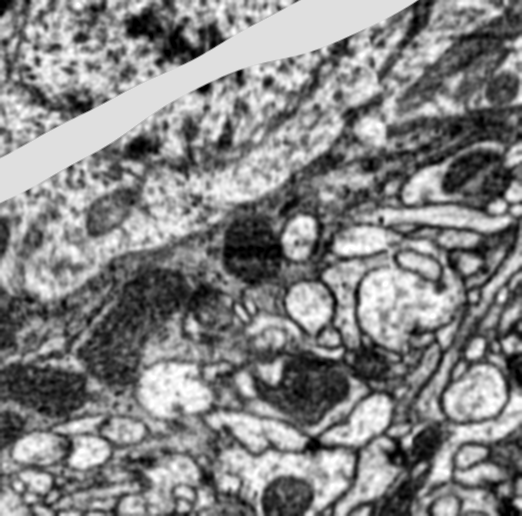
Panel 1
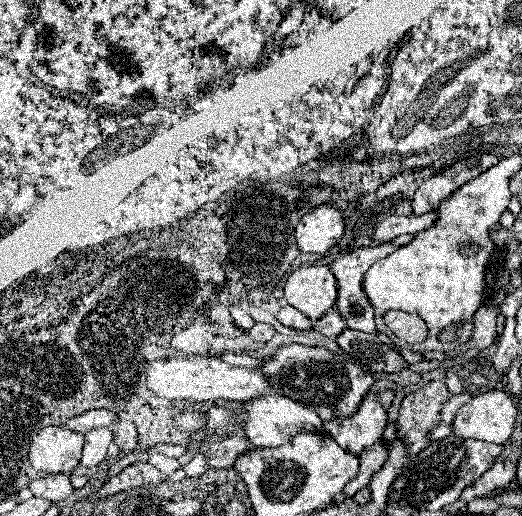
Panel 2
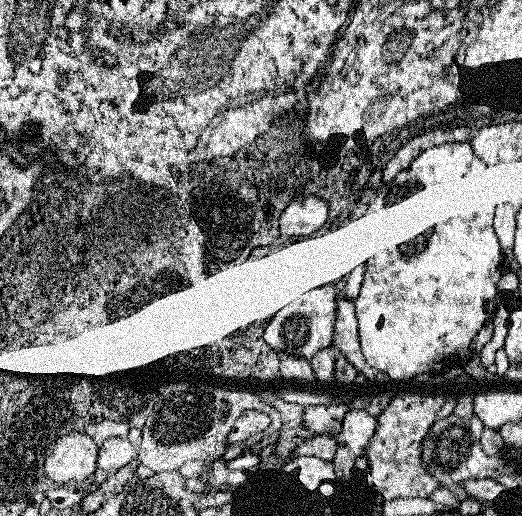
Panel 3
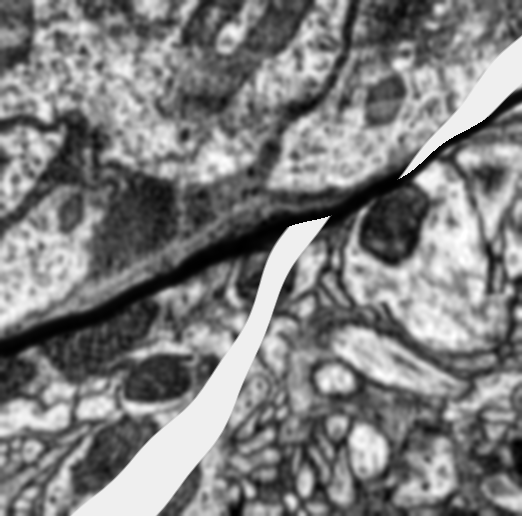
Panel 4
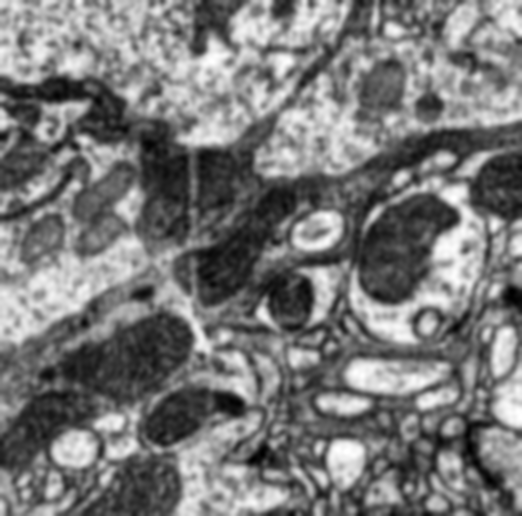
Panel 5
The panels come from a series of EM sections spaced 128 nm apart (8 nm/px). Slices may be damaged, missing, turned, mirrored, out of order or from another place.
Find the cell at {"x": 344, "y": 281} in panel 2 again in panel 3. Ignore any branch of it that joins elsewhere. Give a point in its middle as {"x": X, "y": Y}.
{"x": 347, "y": 338}

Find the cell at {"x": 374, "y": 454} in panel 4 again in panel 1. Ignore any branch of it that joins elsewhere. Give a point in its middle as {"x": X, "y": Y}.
{"x": 370, "y": 418}

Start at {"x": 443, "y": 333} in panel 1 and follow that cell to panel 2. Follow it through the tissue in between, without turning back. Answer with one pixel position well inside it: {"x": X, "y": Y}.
{"x": 455, "y": 386}

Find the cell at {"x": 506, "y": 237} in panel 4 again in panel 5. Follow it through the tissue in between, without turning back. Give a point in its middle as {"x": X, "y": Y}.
{"x": 518, "y": 243}

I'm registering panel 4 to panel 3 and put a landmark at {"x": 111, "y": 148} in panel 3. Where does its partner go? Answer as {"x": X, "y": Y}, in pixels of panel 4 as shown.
{"x": 96, "y": 158}

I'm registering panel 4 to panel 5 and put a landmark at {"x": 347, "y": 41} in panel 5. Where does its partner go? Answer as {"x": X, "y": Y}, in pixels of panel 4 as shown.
{"x": 340, "y": 71}

